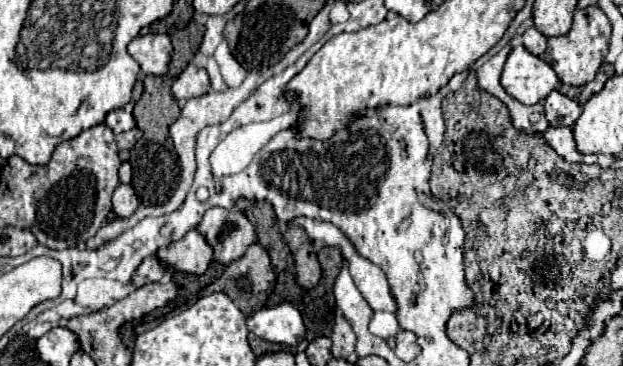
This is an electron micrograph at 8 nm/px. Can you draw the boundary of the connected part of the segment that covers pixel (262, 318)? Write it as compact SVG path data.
M288 302L274 308L260 308L246 318L246 326L256 336L274 344L296 346L304 336L302 314Z

